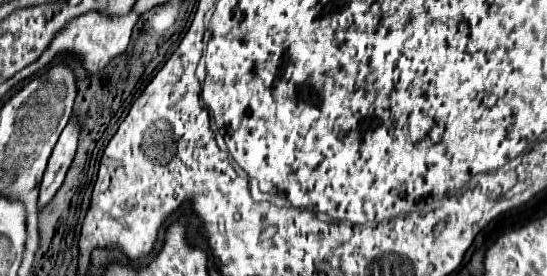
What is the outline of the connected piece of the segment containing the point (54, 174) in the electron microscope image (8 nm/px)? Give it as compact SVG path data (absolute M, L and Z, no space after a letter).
M73 116L67 122L67 126L65 126L61 138L57 140L55 150L53 150L53 154L49 158L49 164L47 164L43 182L41 182L41 194L39 194L39 206L41 208L55 196L55 192L63 184L63 178L65 178L73 158L75 158L79 132L81 132L81 122L79 122L77 116Z

